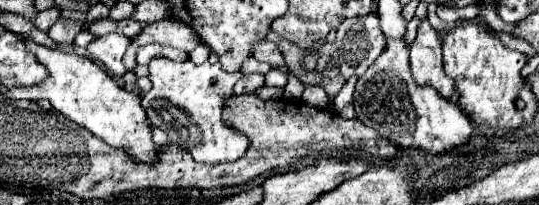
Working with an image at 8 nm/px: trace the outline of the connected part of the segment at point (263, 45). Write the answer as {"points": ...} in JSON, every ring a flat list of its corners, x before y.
{"points":[[266,39,260,41,260,43,254,47,252,57,258,59,258,61,266,61,266,63,270,63,272,67,276,67,276,69,280,69,280,71,286,73,286,63,284,63,284,57,282,57,280,49,276,47,276,43,270,43,270,41,266,41]]}

